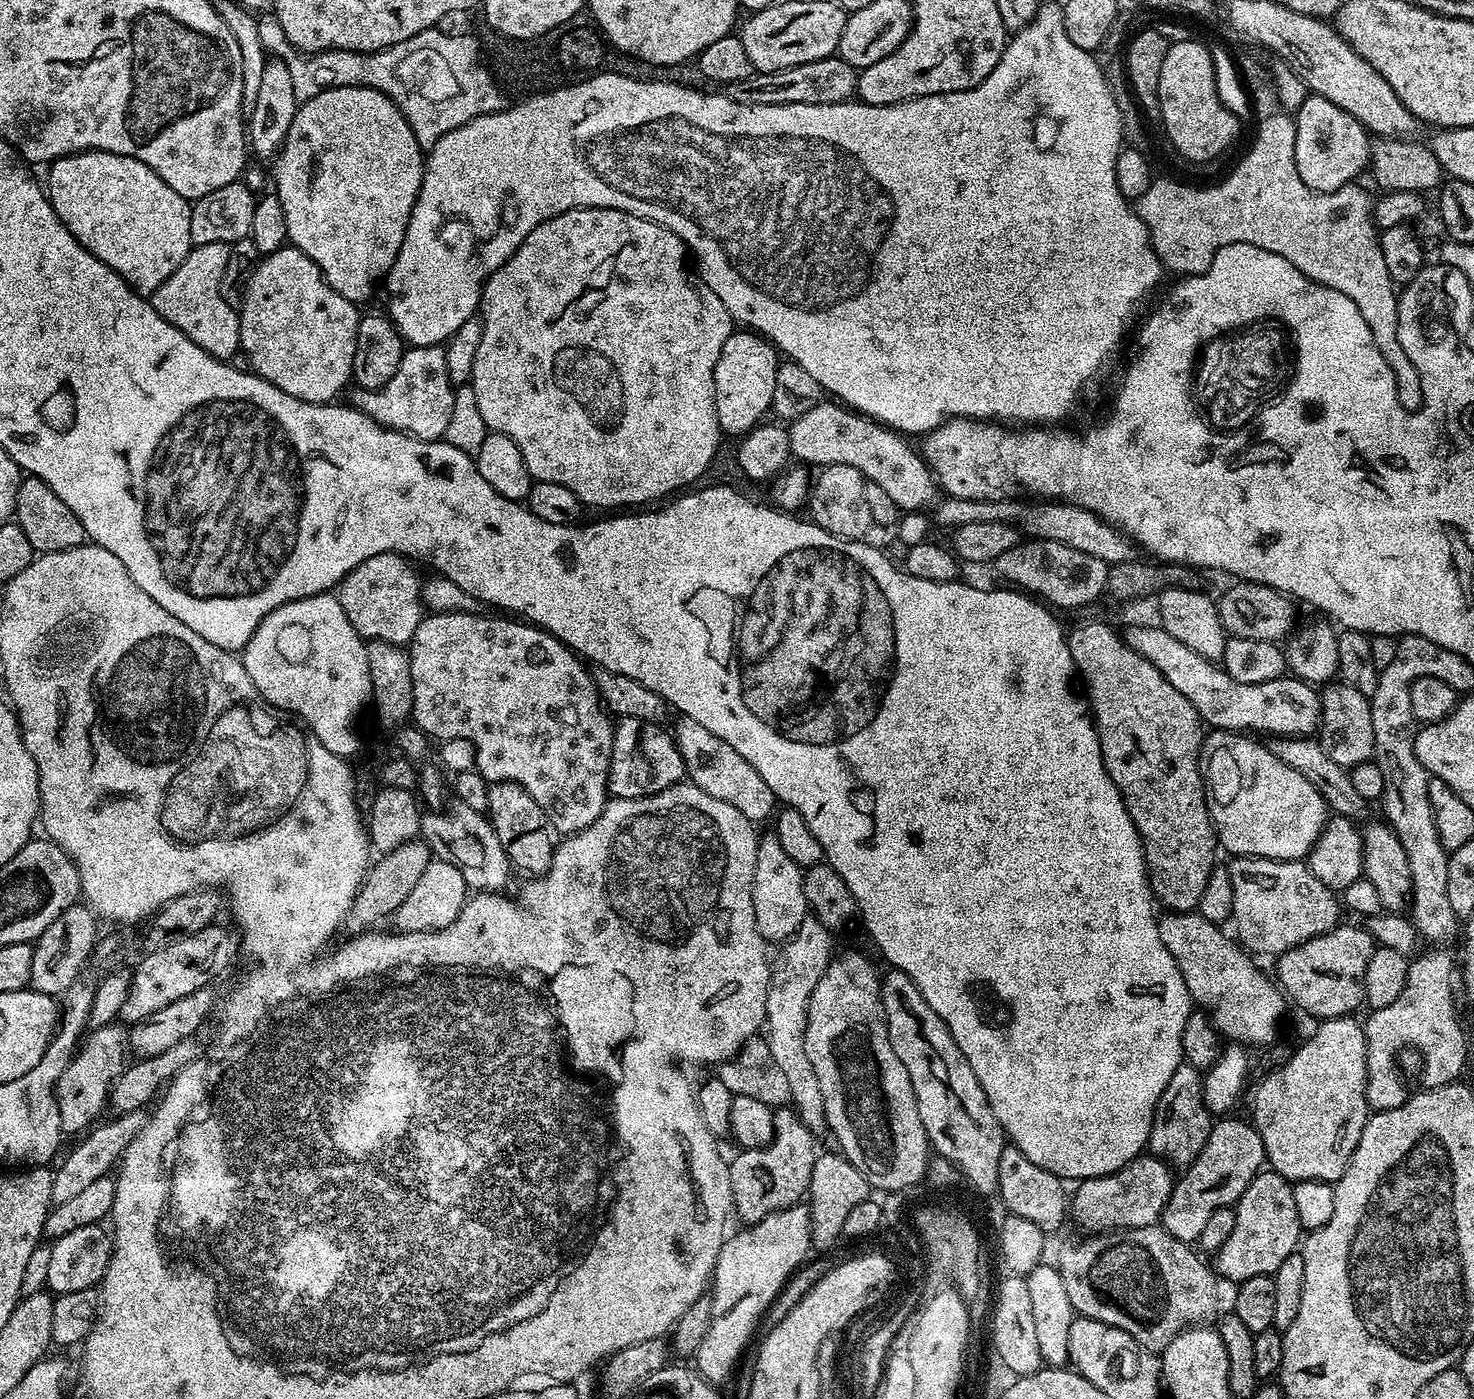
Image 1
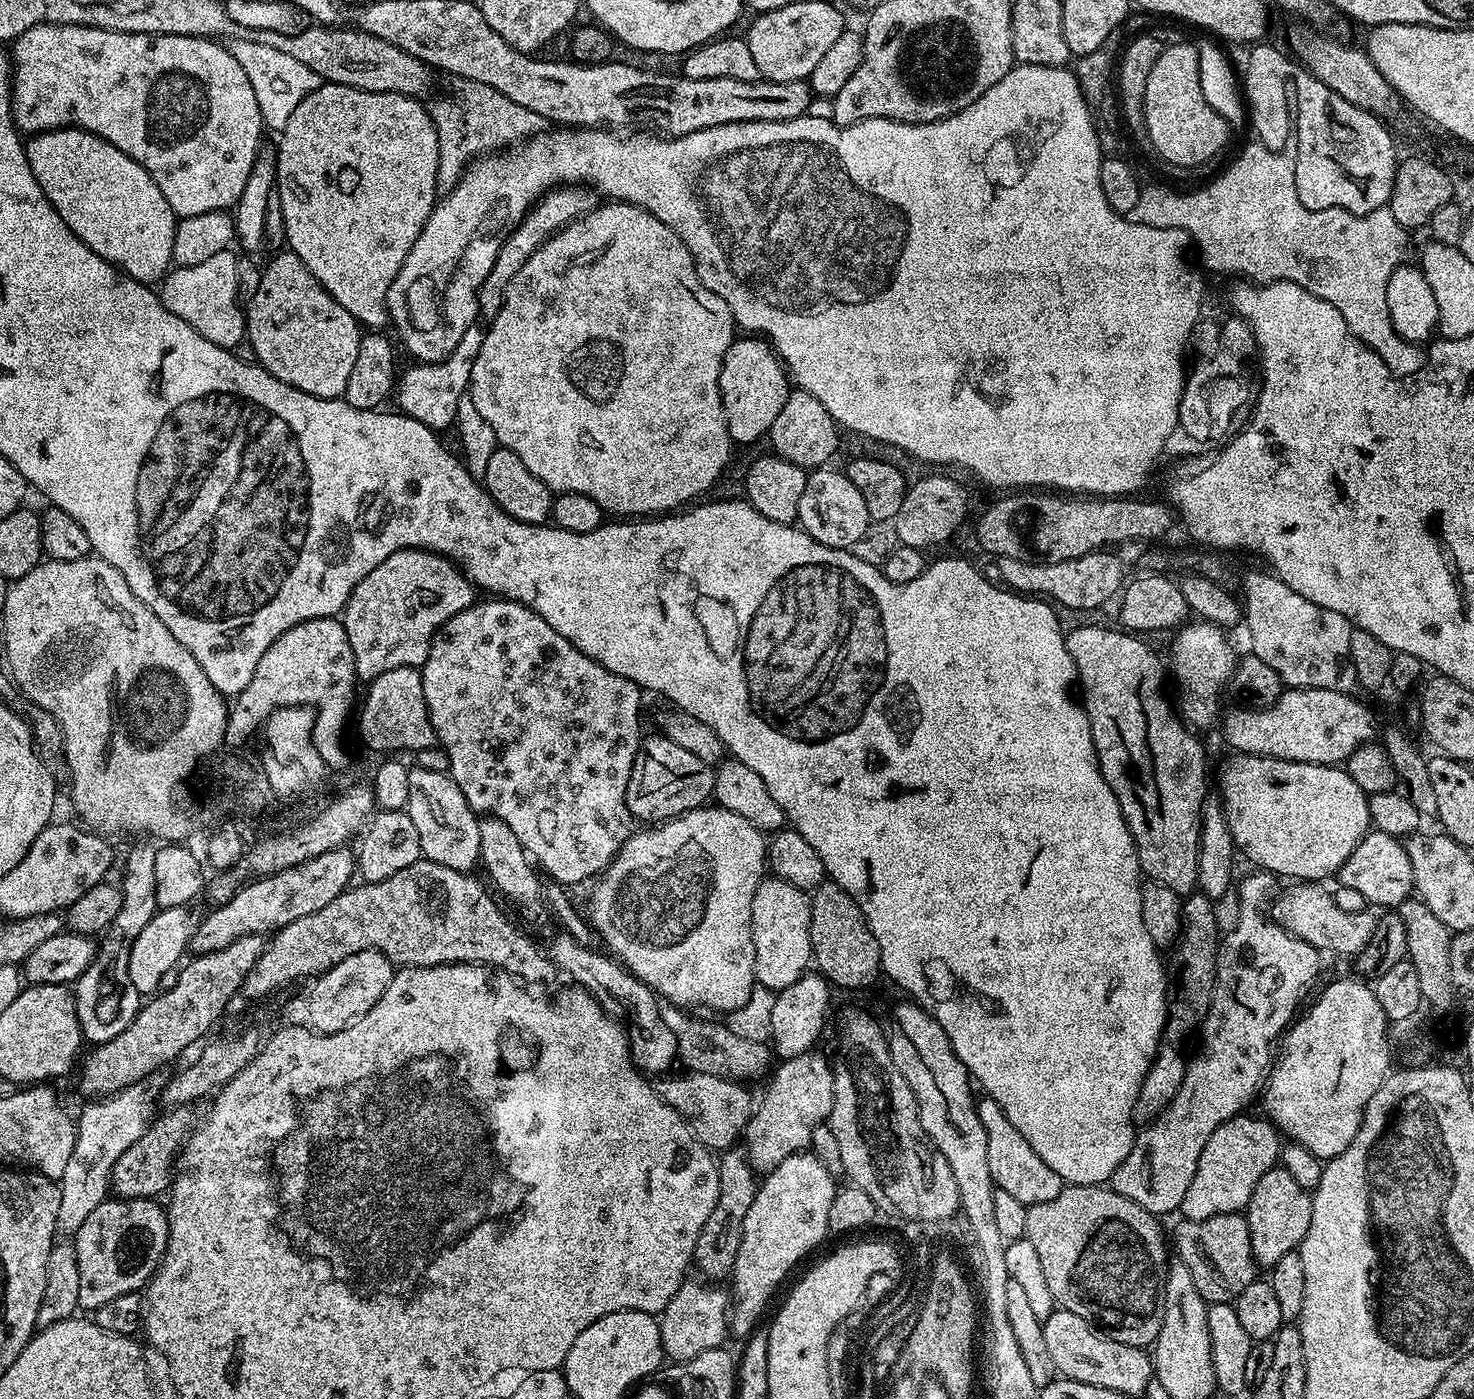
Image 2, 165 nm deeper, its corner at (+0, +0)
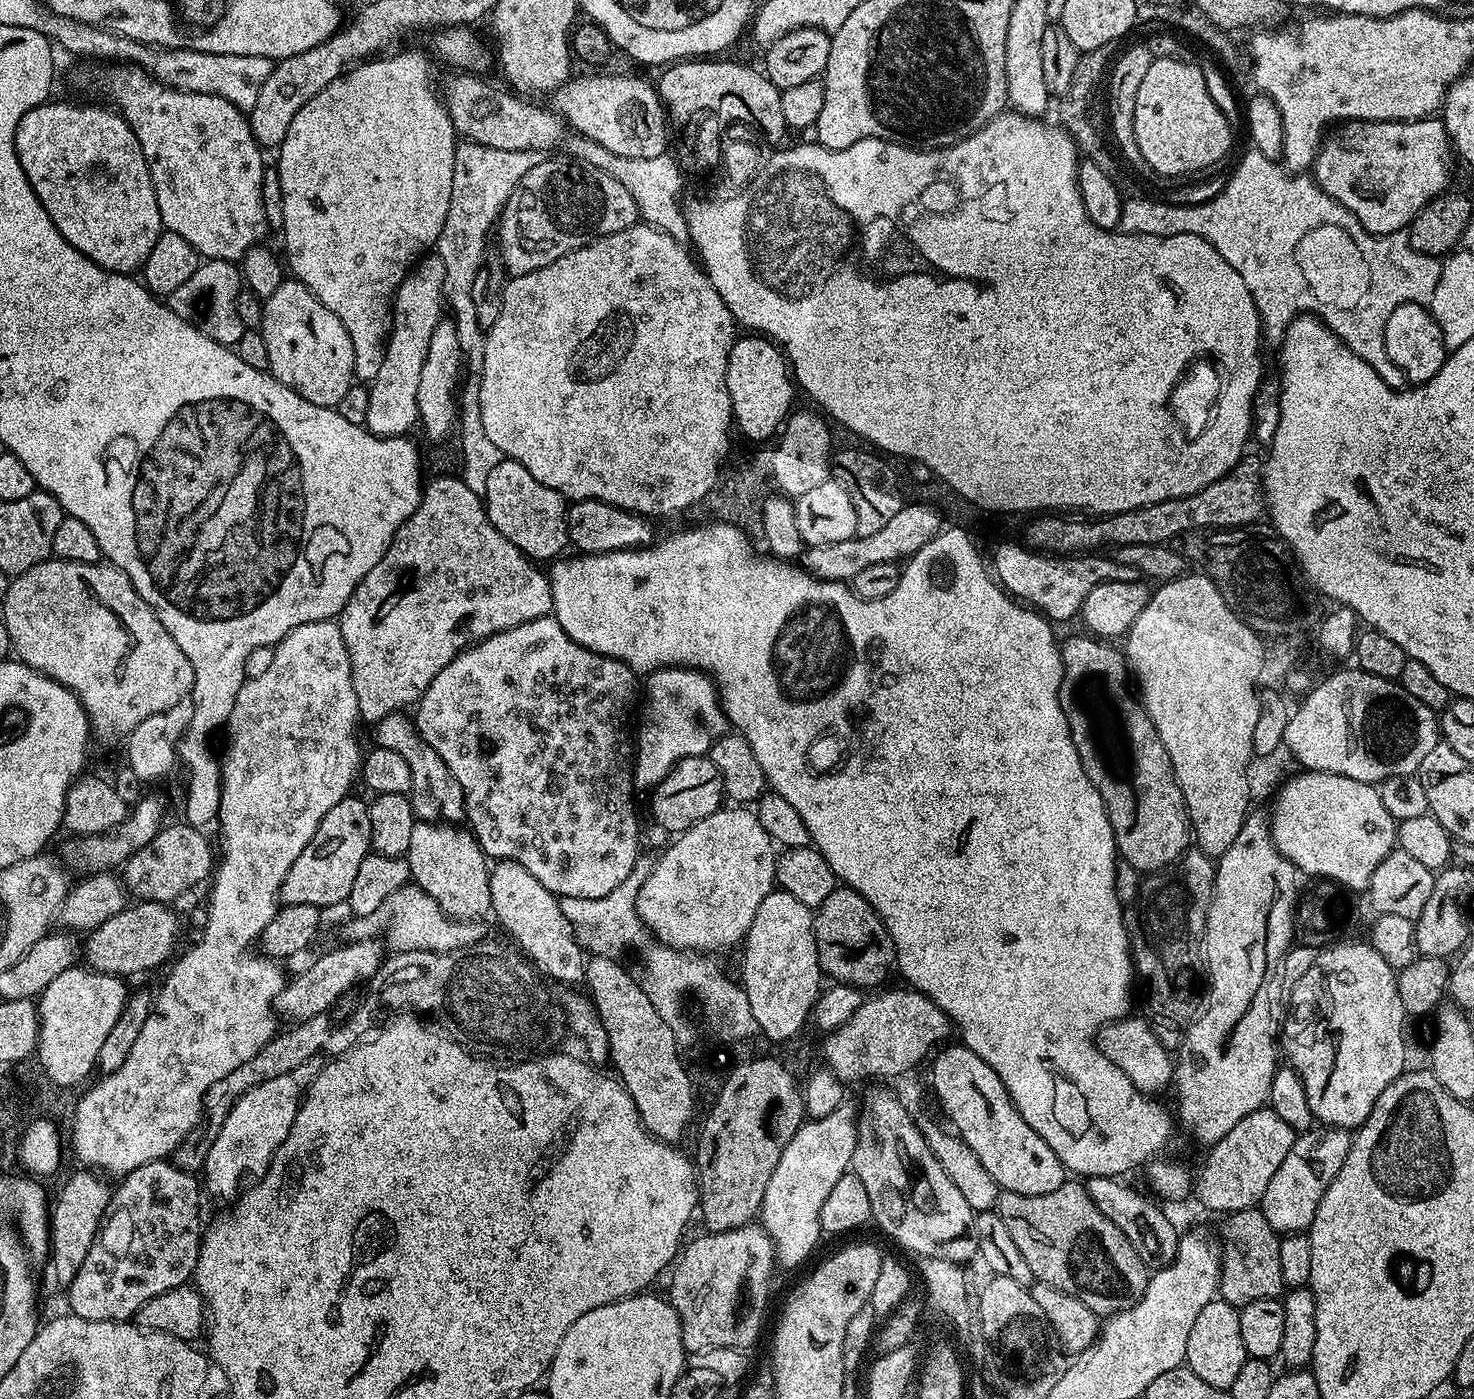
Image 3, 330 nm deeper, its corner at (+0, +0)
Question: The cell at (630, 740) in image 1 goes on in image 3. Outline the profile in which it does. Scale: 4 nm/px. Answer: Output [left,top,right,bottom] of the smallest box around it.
[651,756,725,834]

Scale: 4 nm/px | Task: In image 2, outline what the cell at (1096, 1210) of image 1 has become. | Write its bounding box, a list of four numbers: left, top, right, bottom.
[1110,870,1320,1213]

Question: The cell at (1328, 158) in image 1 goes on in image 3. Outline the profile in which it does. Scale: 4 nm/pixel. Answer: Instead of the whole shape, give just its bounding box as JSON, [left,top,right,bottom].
[1310,118,1454,236]

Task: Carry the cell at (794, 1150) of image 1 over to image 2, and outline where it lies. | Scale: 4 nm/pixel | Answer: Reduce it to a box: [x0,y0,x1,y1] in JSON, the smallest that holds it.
[742,1051,832,1173]

